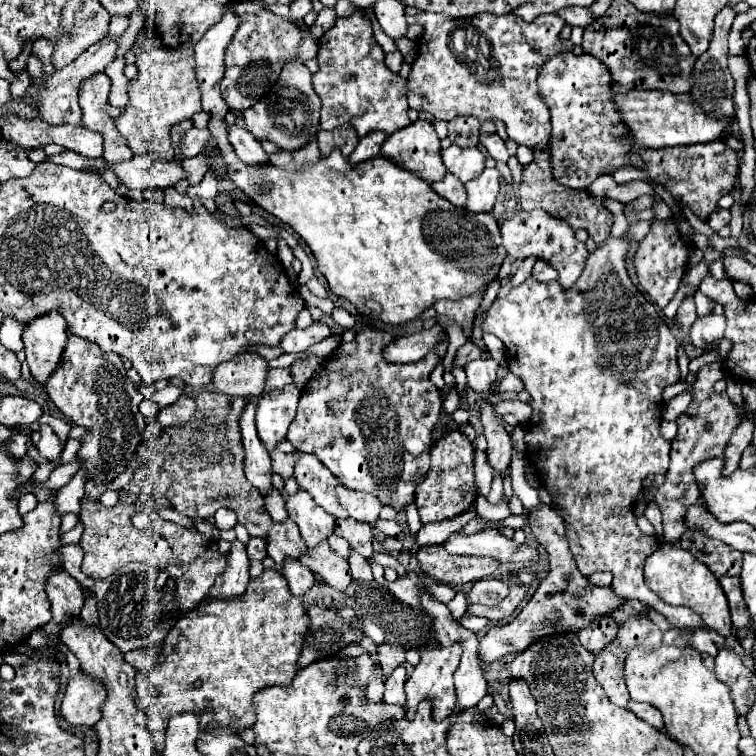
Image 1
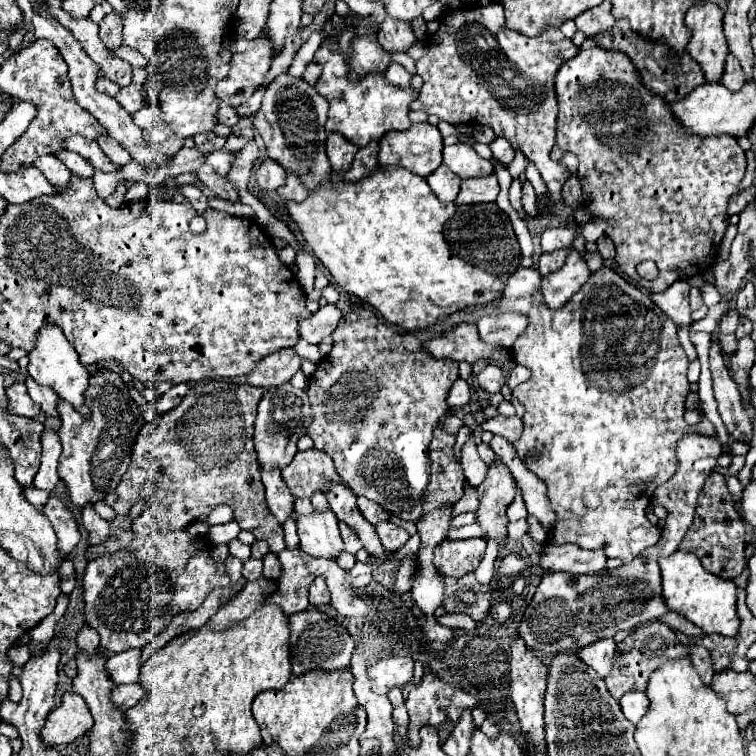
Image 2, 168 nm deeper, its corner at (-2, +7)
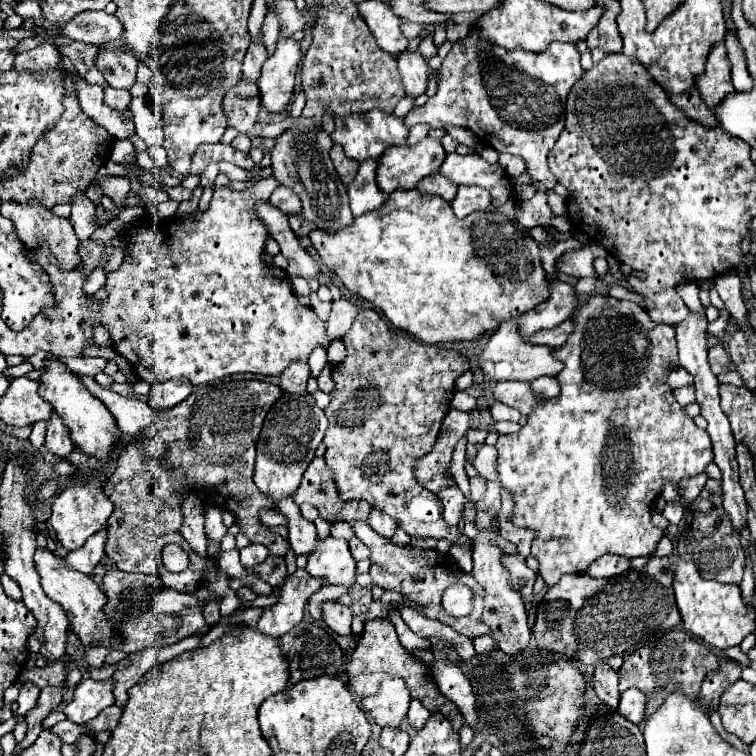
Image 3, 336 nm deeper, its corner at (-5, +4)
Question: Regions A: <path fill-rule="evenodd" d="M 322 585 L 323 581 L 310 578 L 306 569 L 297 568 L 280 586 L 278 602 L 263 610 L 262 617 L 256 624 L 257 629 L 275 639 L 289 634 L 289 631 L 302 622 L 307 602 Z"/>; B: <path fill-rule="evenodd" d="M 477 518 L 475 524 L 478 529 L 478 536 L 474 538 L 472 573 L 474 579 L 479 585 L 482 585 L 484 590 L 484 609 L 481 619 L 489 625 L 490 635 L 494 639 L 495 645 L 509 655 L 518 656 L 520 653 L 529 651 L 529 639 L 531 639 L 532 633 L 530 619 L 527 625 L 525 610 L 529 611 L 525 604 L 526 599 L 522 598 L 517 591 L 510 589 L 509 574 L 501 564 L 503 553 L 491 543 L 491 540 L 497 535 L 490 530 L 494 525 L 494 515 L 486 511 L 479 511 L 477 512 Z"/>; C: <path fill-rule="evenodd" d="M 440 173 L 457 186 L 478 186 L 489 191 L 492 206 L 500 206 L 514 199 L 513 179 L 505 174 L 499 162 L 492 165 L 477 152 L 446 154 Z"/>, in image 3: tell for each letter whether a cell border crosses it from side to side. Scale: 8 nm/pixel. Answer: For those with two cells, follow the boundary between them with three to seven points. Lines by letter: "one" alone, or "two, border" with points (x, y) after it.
A: one
B: one
C: one

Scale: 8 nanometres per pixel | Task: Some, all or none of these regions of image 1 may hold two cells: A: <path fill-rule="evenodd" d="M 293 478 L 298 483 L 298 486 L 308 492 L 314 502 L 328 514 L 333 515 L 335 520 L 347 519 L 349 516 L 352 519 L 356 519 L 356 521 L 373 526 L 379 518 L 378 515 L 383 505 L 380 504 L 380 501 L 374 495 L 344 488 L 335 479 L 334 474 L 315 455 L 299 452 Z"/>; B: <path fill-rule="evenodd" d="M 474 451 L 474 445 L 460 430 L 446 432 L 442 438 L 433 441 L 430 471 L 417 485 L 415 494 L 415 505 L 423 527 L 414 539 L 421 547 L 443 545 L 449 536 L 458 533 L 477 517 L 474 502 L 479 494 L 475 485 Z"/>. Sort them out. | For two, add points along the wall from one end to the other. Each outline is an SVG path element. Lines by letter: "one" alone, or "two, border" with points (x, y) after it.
A: two, border (339, 484), (336, 487), (336, 498), (348, 515)
B: two, border (473, 506), (456, 516), (423, 524)

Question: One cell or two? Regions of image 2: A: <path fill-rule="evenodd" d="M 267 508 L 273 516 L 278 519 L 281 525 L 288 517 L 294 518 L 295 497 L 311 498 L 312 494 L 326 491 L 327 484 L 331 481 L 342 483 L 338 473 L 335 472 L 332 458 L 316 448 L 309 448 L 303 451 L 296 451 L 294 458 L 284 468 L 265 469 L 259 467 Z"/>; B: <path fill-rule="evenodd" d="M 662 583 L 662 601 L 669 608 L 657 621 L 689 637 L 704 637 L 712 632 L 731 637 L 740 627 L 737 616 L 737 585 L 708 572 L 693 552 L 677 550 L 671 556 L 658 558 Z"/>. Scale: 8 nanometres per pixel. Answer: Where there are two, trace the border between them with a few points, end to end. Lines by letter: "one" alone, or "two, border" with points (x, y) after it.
A: two, border (281, 469), (281, 477), (294, 497)
B: two, border (669, 609), (677, 611), (707, 633)

